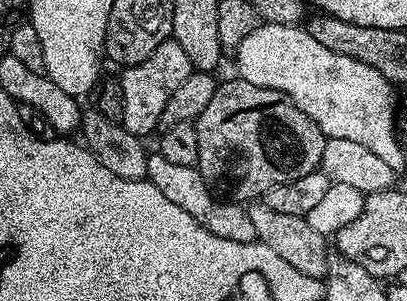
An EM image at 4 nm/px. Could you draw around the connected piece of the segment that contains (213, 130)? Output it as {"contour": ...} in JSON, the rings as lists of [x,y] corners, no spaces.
{"contour":[[[241,79],[233,80],[226,82],[223,80],[218,86],[216,95],[212,95],[212,99],[208,102],[208,107],[204,107],[204,111],[200,111],[196,122],[198,142],[200,143],[200,155],[196,167],[202,172],[202,178],[214,190],[215,194],[235,203],[254,203],[265,198],[266,193],[272,191],[272,187],[276,187],[280,183],[288,183],[292,179],[301,179],[303,175],[315,172],[321,166],[327,137],[322,134],[320,127],[316,127],[316,123],[312,123],[312,119],[308,119],[308,115],[304,115],[304,111],[300,111],[300,107],[296,107],[296,103],[292,103],[288,94],[272,91],[268,87],[256,87],[256,83],[248,83]]]}

